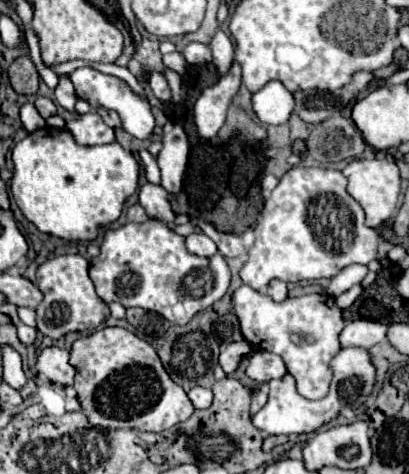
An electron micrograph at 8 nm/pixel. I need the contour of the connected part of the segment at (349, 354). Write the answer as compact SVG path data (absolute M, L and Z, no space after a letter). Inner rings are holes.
M342 348L340 354L336 354L336 358L332 358L330 366L334 372L334 378L330 382L330 392L326 398L316 400L316 402L310 402L296 392L296 382L290 374L286 374L280 380L272 380L266 406L252 418L254 426L258 430L262 430L264 434L306 434L306 432L314 432L320 426L332 422L344 410L344 406L358 408L372 396L374 384L376 384L376 368L374 368L374 362L372 362L372 356L368 350L364 350L364 348Z

